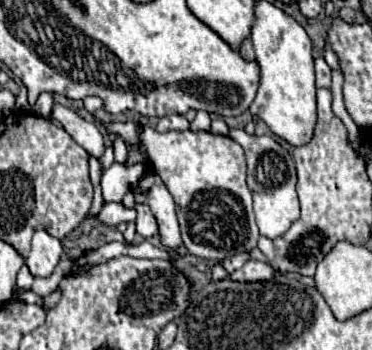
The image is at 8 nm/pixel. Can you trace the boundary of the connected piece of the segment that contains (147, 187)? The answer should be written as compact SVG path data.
M149 170L137 182L133 194L135 194L137 204L139 202L149 204L149 208L153 210L157 224L159 224L161 242L173 252L179 250L183 240L181 240L181 232L179 232L179 222L177 222L177 208L175 208L173 196L169 194L169 190L161 182L161 178Z

